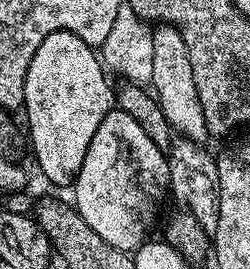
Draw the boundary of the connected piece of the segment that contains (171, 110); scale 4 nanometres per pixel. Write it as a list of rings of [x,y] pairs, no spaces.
[[[169,23],[157,24],[151,30],[152,37],[152,81],[149,86],[152,88],[152,94],[157,99],[164,117],[168,117],[171,128],[181,138],[191,139],[196,144],[205,144],[208,139],[206,122],[204,121],[204,109],[200,109],[200,97],[196,93],[196,77],[192,77],[192,61],[188,61],[188,45],[184,45],[184,37],[173,25]]]

